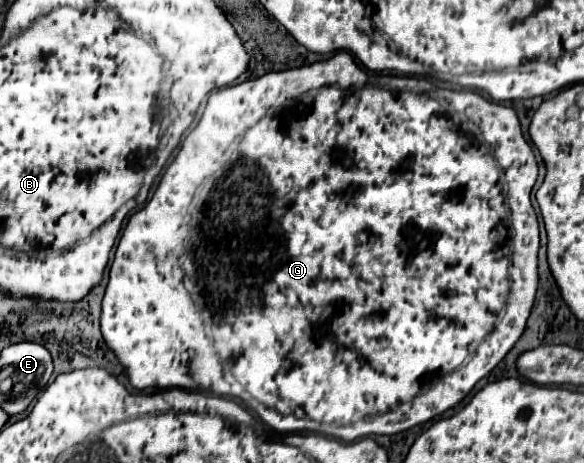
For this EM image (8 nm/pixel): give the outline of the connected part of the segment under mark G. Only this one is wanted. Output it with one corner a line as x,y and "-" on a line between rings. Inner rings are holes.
338,51
328,61
318,61
314,65
304,65
304,67
298,67
298,69
286,69
286,71
266,73
264,77
250,79
250,81
244,81
244,83
238,83
238,85
232,85
232,87
224,87
224,89
218,89
218,91
212,91
210,93
200,123
184,139
184,143
182,143
182,147
180,147
174,163
162,175
156,193
152,195
152,199
138,213
134,213
130,217
130,221
126,225
126,231
122,233
122,237
118,241
118,247
116,247
116,253
114,253
114,261
112,261
112,267
110,267
110,281
108,281
108,287
106,287
104,301
102,301
102,319
100,319
102,335
106,339
106,345
116,353
116,357
120,359
120,363
126,367
128,377
130,377
130,383
136,389
150,389
150,387
152,389
168,389
170,387
170,389
190,389
190,391
194,391
198,387
198,383
202,383
198,389
245,402
249,410
258,413
264,423
268,423
272,429
276,429
280,433
286,433
286,431
312,431
312,433
340,437
344,441
356,441
356,439
368,437
368,435
394,435
394,433
406,431
406,429
410,429
414,425
426,423
426,421
430,421
436,415
442,415
444,411
448,411
450,407
454,407
456,403
460,403
470,393
470,389
504,359
504,355
514,347
514,343
524,333
526,319
528,319
530,309
534,305
534,295
536,295
536,287
538,287
539,283
536,267
538,267
540,233
538,217
536,217
536,211
534,211
532,201
530,201
530,191
532,191
532,187
536,183
536,177
538,177
538,163
536,163
536,157
532,153
532,147
526,143
526,139
524,139
524,135
520,131
520,121
518,121
514,109
504,107
504,105
498,105
498,103
490,103
482,95
478,95
474,91
466,91
466,89
462,89
462,91
450,91
450,89
446,89
446,93
442,92
442,90
437,91
437,88
434,85
432,86
428,80
423,82
424,90
422,90
421,77
409,77
410,81
416,81
417,83
413,87
408,86
394,89
396,85
390,87
386,83
386,79
384,79
384,83
378,83
378,81
372,83
370,81
370,85
346,85
346,73
364,73
364,71
356,65
349,53
346,53
346,51
-
502,171
504,171
506,183
508,183
508,205
510,205
510,209
506,209
506,185
502,185
-
206,193
208,193
208,197
212,193
230,195
230,203
226,205
222,201
222,209
218,213
216,211
216,205
210,205
210,199
206,197
-
188,225
190,225
190,241
188,241
188,245
185,247
184,239
188,235
-
192,299
194,301
210,299
210,303
202,303
202,311
196,311

